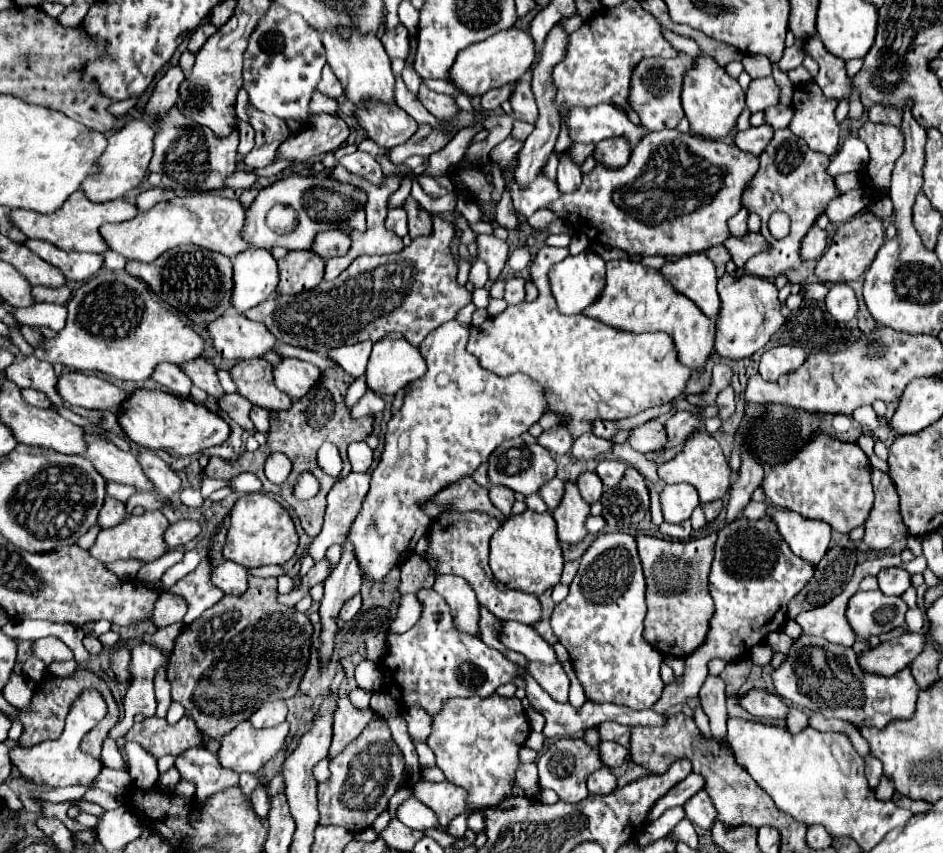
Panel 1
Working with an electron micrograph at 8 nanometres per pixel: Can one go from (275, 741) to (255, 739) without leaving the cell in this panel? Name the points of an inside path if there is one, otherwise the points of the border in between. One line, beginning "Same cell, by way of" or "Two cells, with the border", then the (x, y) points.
Same cell, by way of (265, 741)

